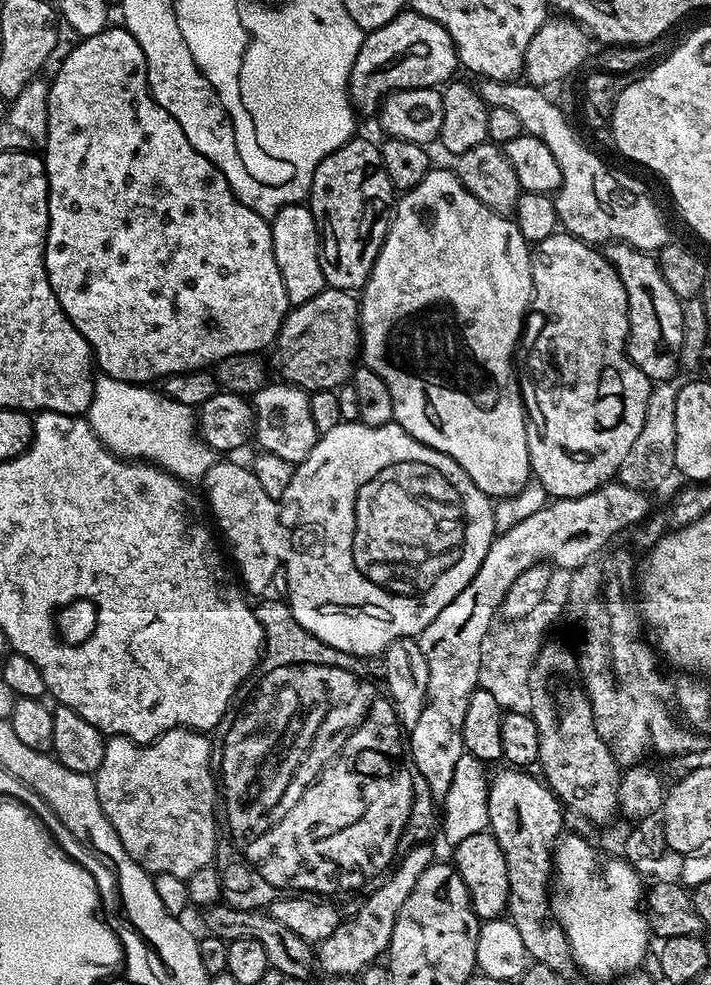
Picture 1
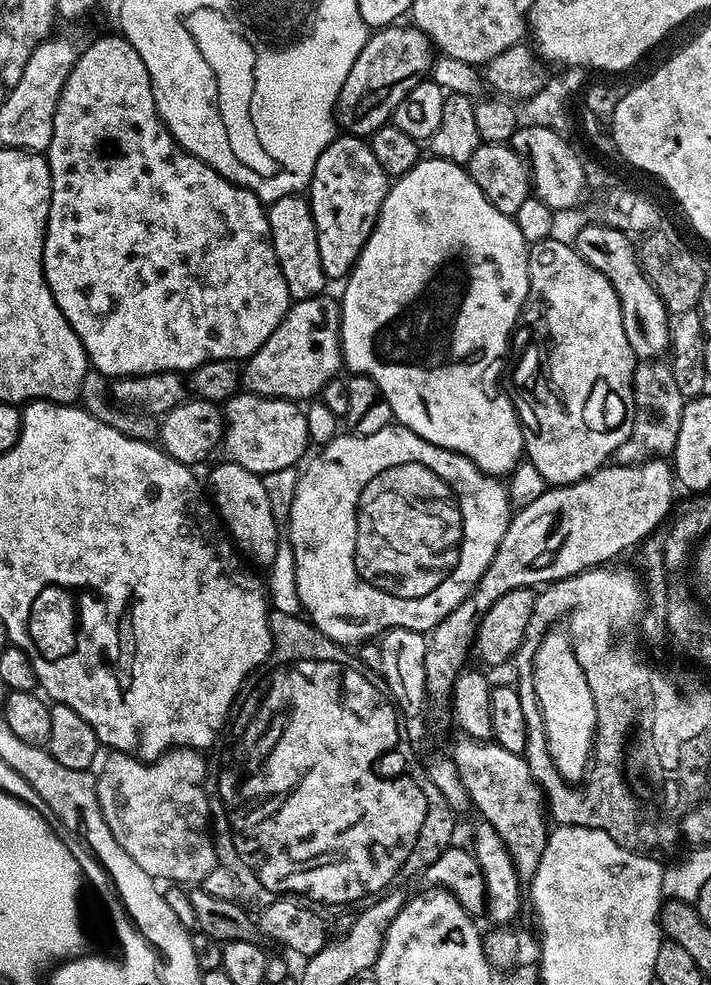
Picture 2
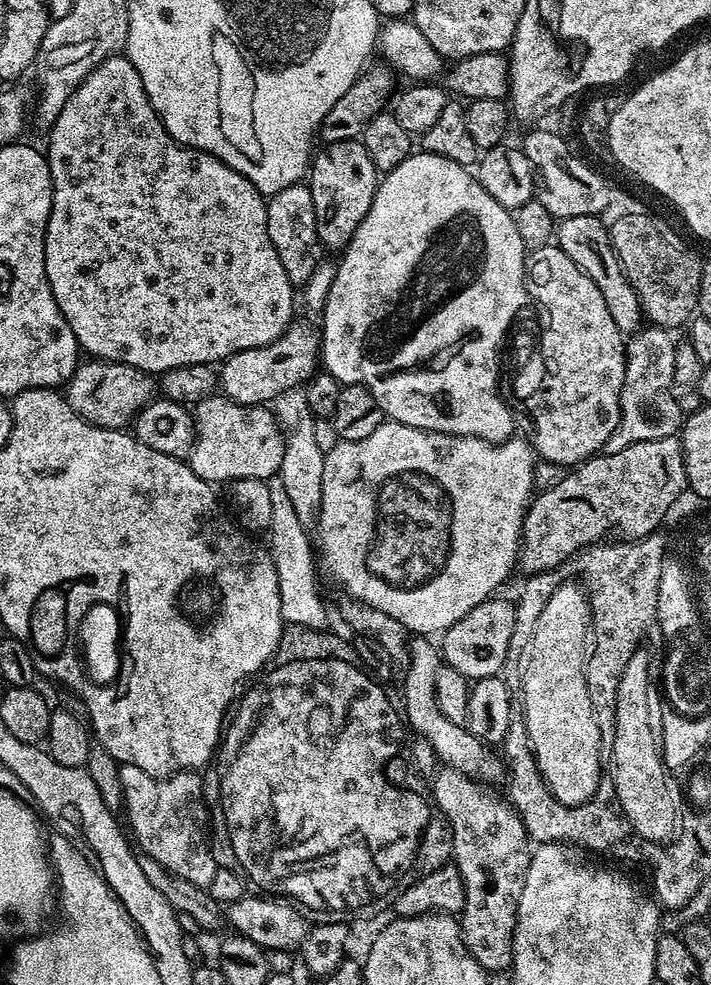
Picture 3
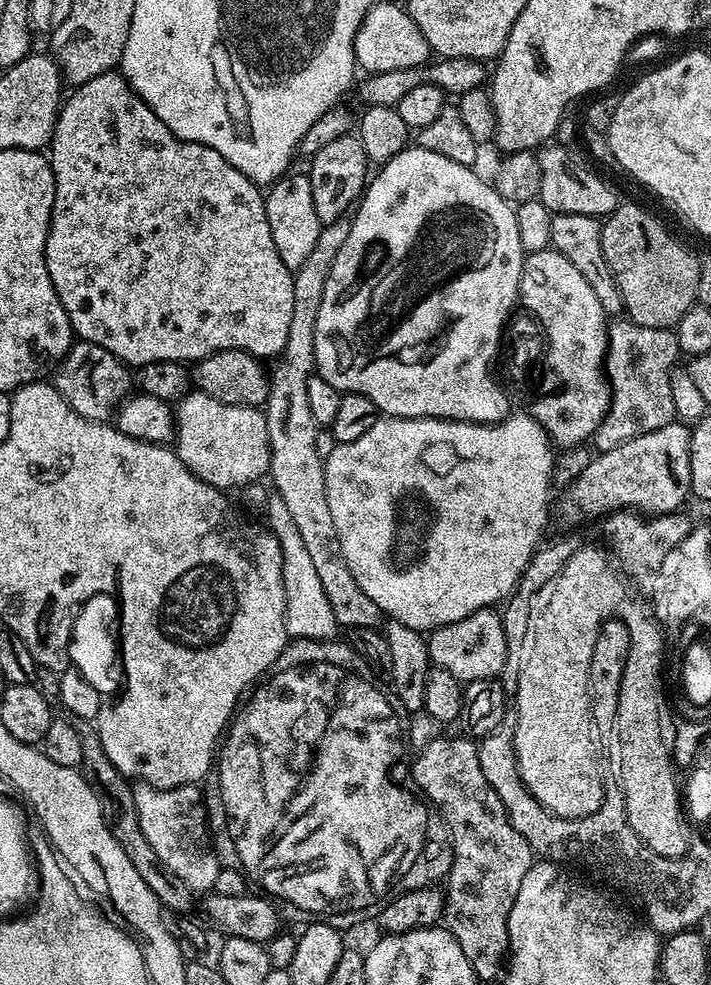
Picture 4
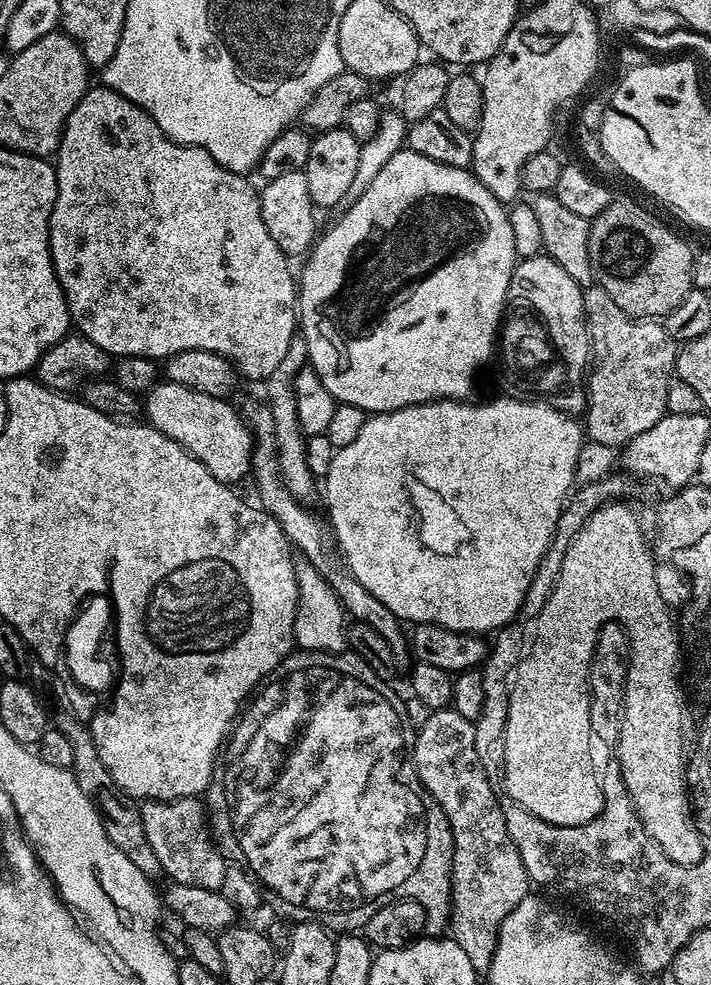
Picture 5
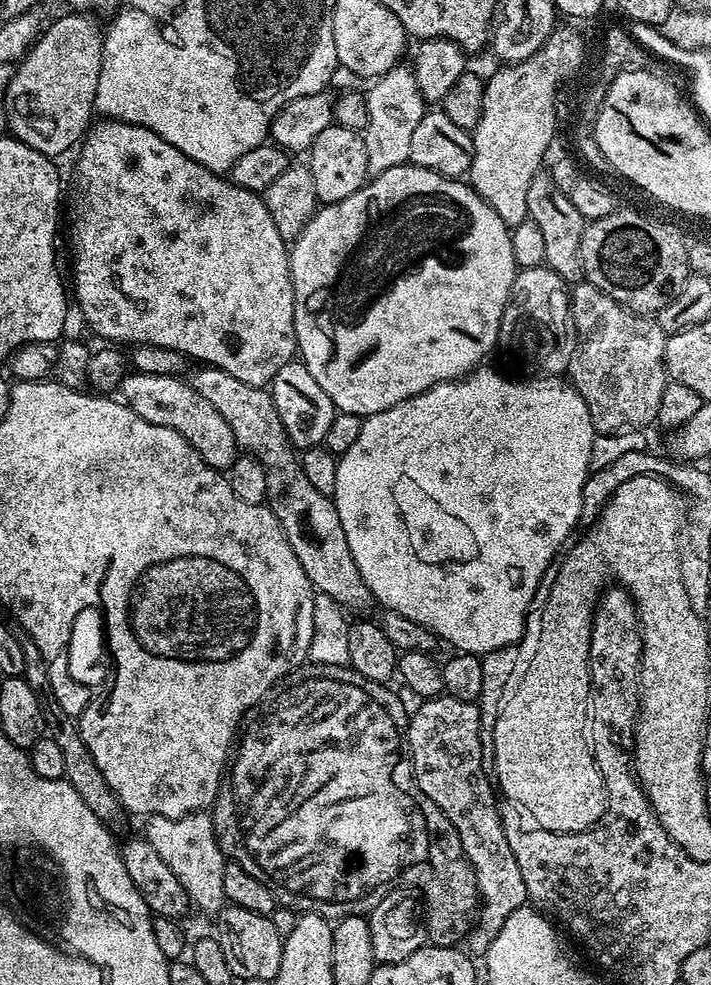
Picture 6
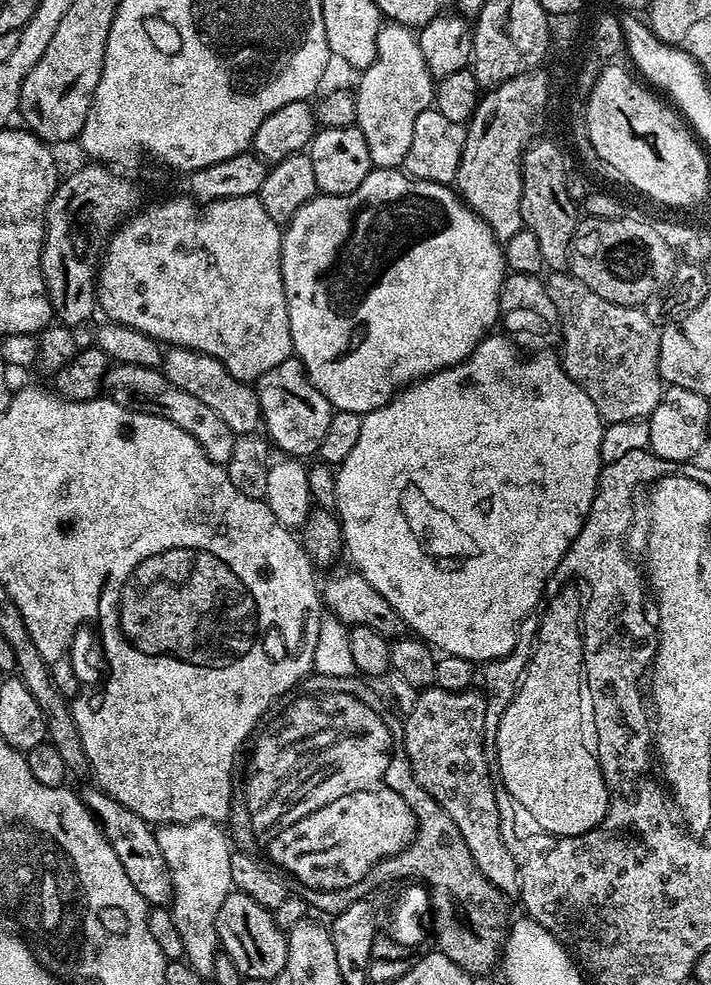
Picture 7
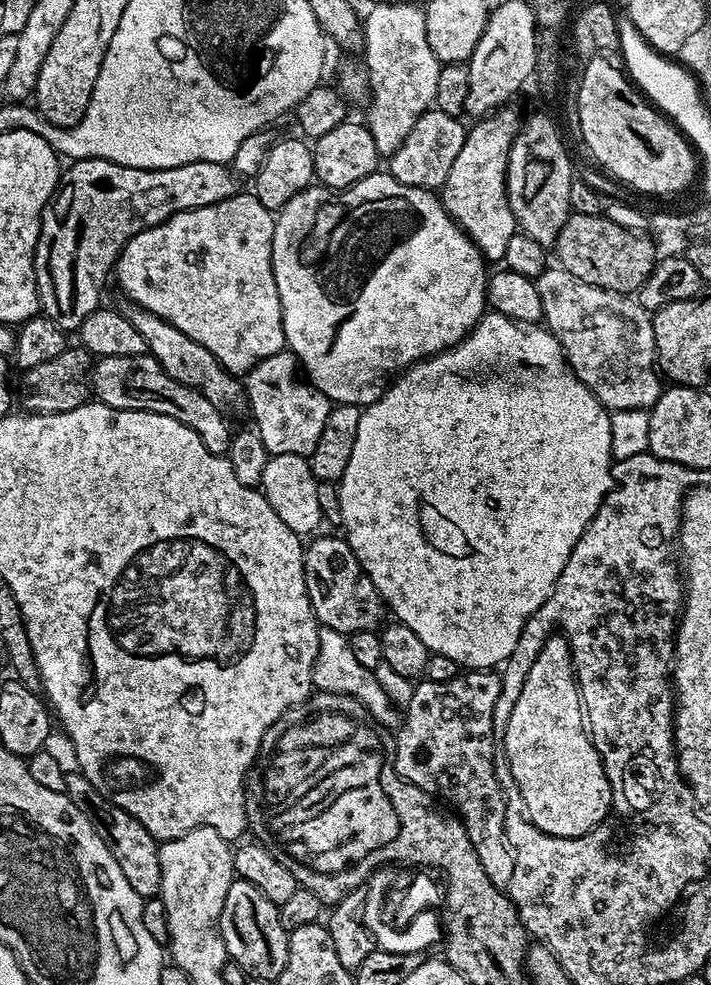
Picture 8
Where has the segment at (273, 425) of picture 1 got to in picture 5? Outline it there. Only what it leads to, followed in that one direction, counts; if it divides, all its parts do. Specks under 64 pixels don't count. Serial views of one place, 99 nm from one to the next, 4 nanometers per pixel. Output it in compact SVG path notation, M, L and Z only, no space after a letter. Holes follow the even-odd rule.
M160 382L147 393L146 420L151 427L165 432L171 440L178 442L178 446L185 448L194 459L202 462L202 466L206 466L206 470L210 470L210 474L214 474L218 482L236 486L243 476L247 477L252 471L254 437L244 423L244 417L228 403L227 399L202 394L186 386Z

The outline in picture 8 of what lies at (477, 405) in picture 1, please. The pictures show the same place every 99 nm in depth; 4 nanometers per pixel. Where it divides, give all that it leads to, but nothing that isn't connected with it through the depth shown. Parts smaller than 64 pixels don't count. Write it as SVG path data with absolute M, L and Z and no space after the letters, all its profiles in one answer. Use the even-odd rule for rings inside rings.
M387 171L371 172L362 182L343 190L323 186L310 186L281 208L275 217L276 229L272 243L272 269L274 282L278 282L278 298L282 302L284 339L287 347L300 361L308 383L313 384L330 402L336 404L373 404L390 383L390 377L420 360L427 360L440 352L460 343L480 321L486 311L489 269L483 254L476 249L476 243L467 232L453 220L444 208L444 201L435 191L399 184Z

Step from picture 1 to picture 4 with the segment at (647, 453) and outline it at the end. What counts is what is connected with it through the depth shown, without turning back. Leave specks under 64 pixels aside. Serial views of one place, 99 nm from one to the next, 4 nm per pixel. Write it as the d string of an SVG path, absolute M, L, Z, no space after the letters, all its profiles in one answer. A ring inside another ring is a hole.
M616 318L609 323L606 375L610 381L612 405L591 438L597 453L614 450L614 446L630 442L630 438L650 434L677 419L674 398L670 398L670 378L678 364L676 356L680 355L675 331L638 326L627 318Z

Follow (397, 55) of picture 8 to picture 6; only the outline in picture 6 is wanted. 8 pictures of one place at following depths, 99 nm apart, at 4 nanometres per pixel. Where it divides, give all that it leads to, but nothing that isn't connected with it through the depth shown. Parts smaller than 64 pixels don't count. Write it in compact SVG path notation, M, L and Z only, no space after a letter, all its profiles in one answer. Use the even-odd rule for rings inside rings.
M411 67L391 68L385 76L379 77L372 89L367 89L368 121L362 133L366 142L366 166L369 177L380 176L399 164L410 161L410 141L414 126L423 118L426 102L420 96L420 87Z

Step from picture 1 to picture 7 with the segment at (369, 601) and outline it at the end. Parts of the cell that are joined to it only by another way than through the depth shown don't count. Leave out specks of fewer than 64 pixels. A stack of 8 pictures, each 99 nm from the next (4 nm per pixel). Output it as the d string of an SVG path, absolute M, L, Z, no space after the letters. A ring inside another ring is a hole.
M496 334L485 335L475 352L468 359L463 360L462 363L454 365L453 368L443 368L440 372L430 373L423 380L417 380L416 383L409 384L407 388L397 392L388 403L380 408L376 408L372 412L363 413L362 434L358 434L358 443L355 444L354 450L350 450L350 455L346 457L346 462L342 462L335 469L336 506L334 512L340 521L340 531L344 538L346 556L349 556L356 563L353 564L355 571L360 572L362 578L366 578L366 582L370 582L370 586L374 586L374 590L378 590L378 594L382 594L382 598L386 598L386 602L390 602L390 606L394 606L394 610L402 617L405 625L411 631L413 628L416 631L413 633L423 640L425 644L439 650L441 653L457 656L458 658L466 658L473 662L481 662L480 660L491 662L500 659L501 656L510 654L510 650L515 648L517 639L521 635L520 623L535 610L536 603L539 602L540 595L543 594L544 587L548 584L548 579L554 574L557 575L562 558L568 553L568 547L582 530L584 520L587 518L588 511L592 505L592 499L596 496L596 484L600 481L600 470L602 467L600 447L602 446L602 434L606 427L598 414L598 410L594 406L594 402L590 402L590 394L586 394L586 390L582 390L582 386L578 386L570 379L557 357L555 360L552 354L536 354L531 358L524 358L528 360L520 361L520 356L522 357L521 349L517 348L508 339L507 335L492 335Z

